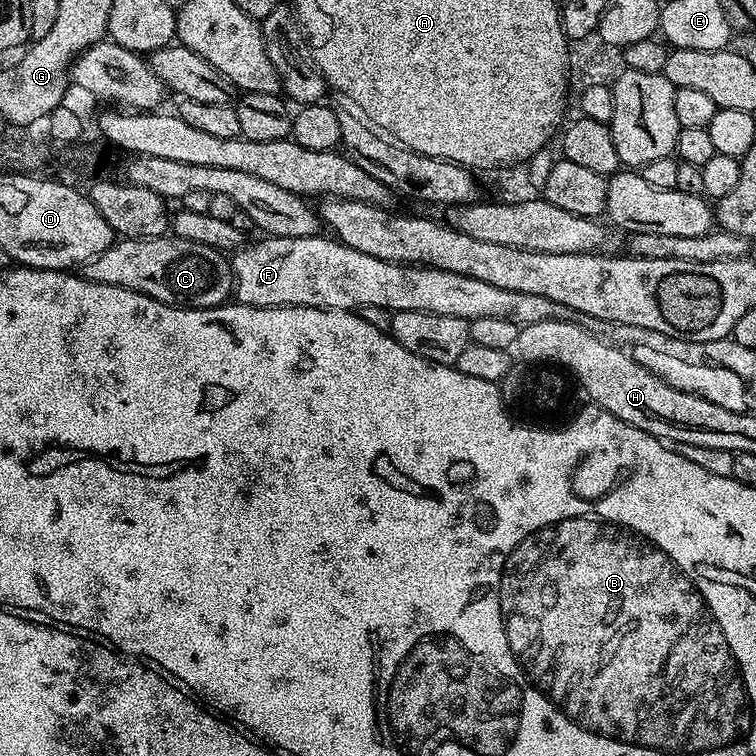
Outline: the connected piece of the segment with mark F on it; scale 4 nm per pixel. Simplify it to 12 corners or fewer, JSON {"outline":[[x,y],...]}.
{"outline":[[328,234],[230,256],[255,308],[388,308],[521,326],[570,306]]}

